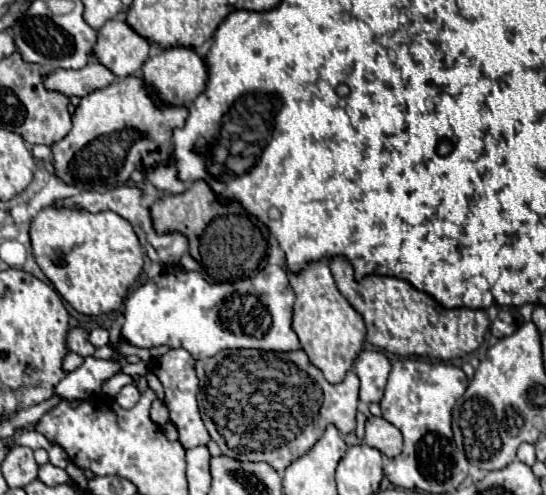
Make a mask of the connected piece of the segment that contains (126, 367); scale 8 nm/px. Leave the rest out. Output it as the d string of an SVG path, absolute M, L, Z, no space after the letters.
M140 360L136 364L125 363L124 365L122 365L122 368L120 368L121 373L125 373L130 376L144 376L148 372L148 370L148 364L142 360Z

